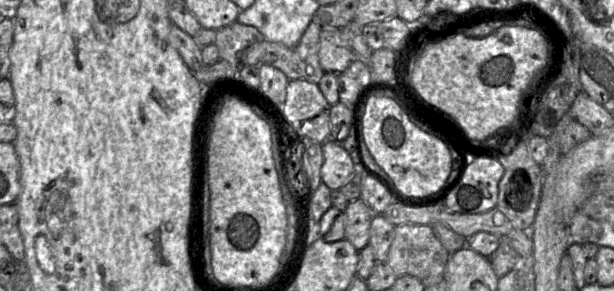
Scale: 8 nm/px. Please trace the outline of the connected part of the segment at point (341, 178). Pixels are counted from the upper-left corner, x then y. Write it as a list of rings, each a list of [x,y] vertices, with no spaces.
[[[335,140],[322,144],[324,162],[321,168],[322,181],[331,189],[343,187],[356,173],[356,165],[349,152]]]

